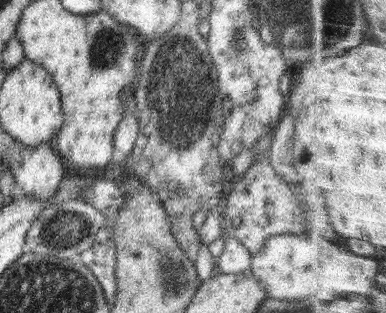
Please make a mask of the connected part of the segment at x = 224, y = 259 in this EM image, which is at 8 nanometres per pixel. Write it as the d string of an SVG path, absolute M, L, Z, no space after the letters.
M224 237L224 250L217 258L218 269L230 275L250 274L252 270L252 254L234 237Z

